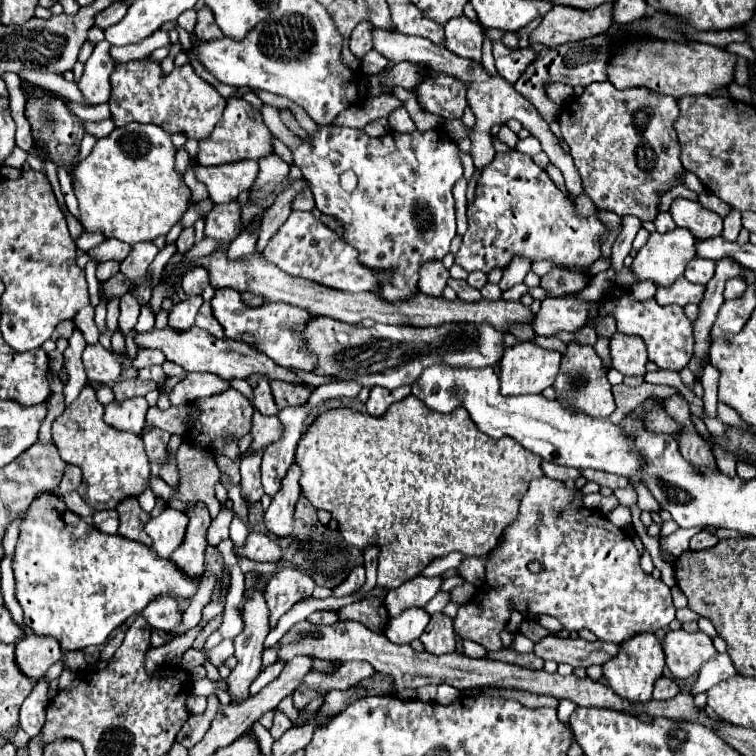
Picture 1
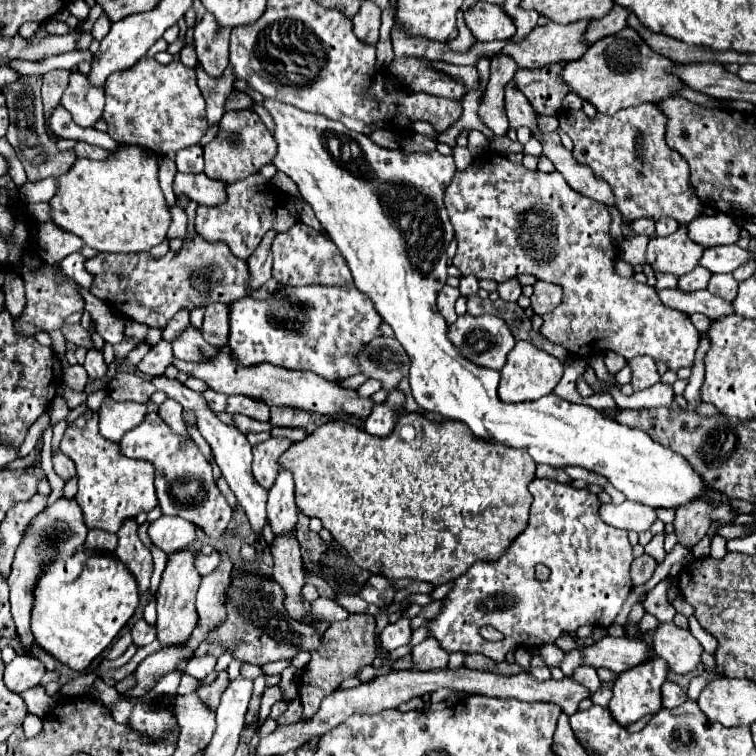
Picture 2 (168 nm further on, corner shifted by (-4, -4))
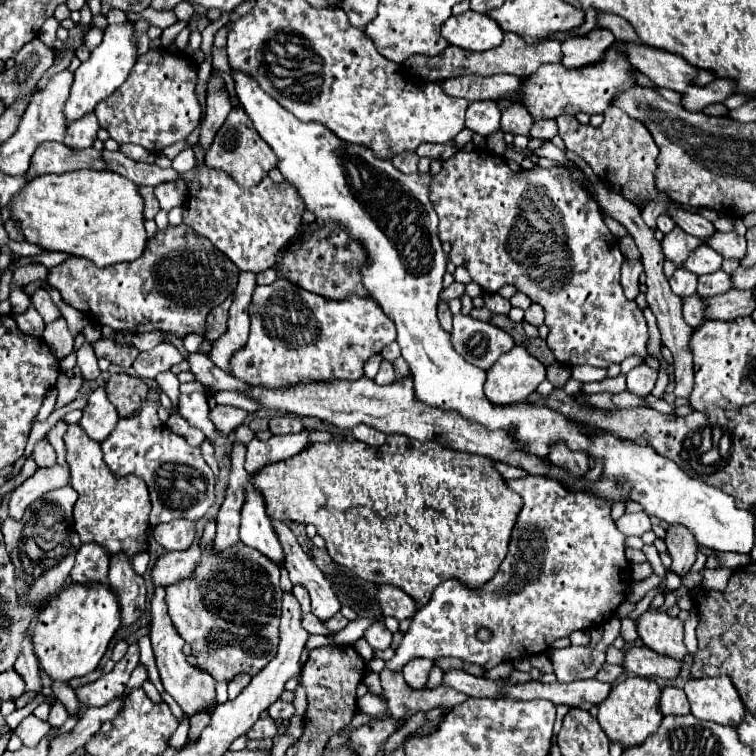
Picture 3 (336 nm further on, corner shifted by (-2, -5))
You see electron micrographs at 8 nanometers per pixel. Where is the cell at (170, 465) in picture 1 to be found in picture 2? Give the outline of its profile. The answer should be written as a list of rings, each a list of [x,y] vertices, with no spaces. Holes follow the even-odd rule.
[[[155,410],[147,412],[143,422],[119,440],[119,452],[127,458],[147,460],[155,466],[155,488],[163,516],[181,516],[203,528],[211,540],[221,540],[231,520],[231,506],[215,484],[211,464],[191,438],[175,434]]]

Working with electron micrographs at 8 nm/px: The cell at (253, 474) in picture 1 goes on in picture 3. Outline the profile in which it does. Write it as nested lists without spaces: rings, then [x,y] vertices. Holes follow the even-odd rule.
[[[307,431],[297,435],[273,435],[267,441],[253,439],[247,445],[247,457],[245,457],[245,469],[249,475],[255,475],[263,467],[267,467],[273,461],[289,459],[297,453],[301,453],[305,447],[309,447]]]

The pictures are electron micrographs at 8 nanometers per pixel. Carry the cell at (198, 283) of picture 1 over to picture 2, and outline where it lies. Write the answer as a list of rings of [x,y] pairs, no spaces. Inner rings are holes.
[[[181,310],[181,312],[177,314],[177,318],[173,318],[173,320],[163,328],[161,338],[167,340],[167,342],[173,342],[173,338],[177,338],[187,326],[189,326],[189,312],[187,312],[187,310]]]

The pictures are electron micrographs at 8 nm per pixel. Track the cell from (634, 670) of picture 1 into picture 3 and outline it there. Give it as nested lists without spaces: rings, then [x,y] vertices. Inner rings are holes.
[[[627,677],[619,681],[609,697],[599,705],[599,725],[607,733],[611,741],[621,741],[625,747],[639,745],[643,743],[653,731],[657,731],[663,715],[659,711],[659,685],[655,679],[645,679],[645,677]]]

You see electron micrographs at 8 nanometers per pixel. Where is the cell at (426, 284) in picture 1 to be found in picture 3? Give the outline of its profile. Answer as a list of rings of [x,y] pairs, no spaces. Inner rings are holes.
[[[441,301],[439,303],[439,323],[441,323],[441,327],[445,329],[445,331],[451,331],[451,311],[449,311],[449,305],[447,305],[447,301]]]

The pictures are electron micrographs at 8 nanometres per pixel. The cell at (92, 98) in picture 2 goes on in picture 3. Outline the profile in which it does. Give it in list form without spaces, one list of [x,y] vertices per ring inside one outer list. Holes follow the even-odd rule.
[[[91,111],[89,115],[83,115],[81,119],[77,119],[77,123],[71,123],[67,127],[65,145],[73,147],[73,149],[91,147],[93,141],[97,139],[97,131],[99,131],[99,123],[97,123],[95,113]]]

